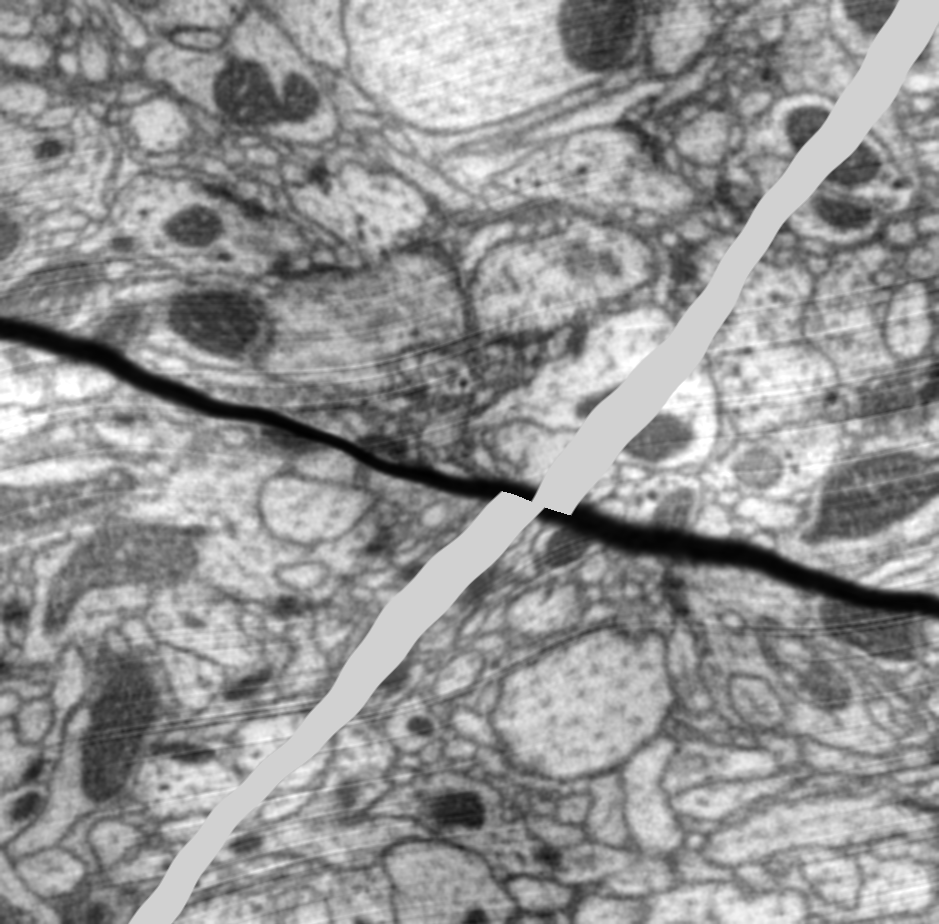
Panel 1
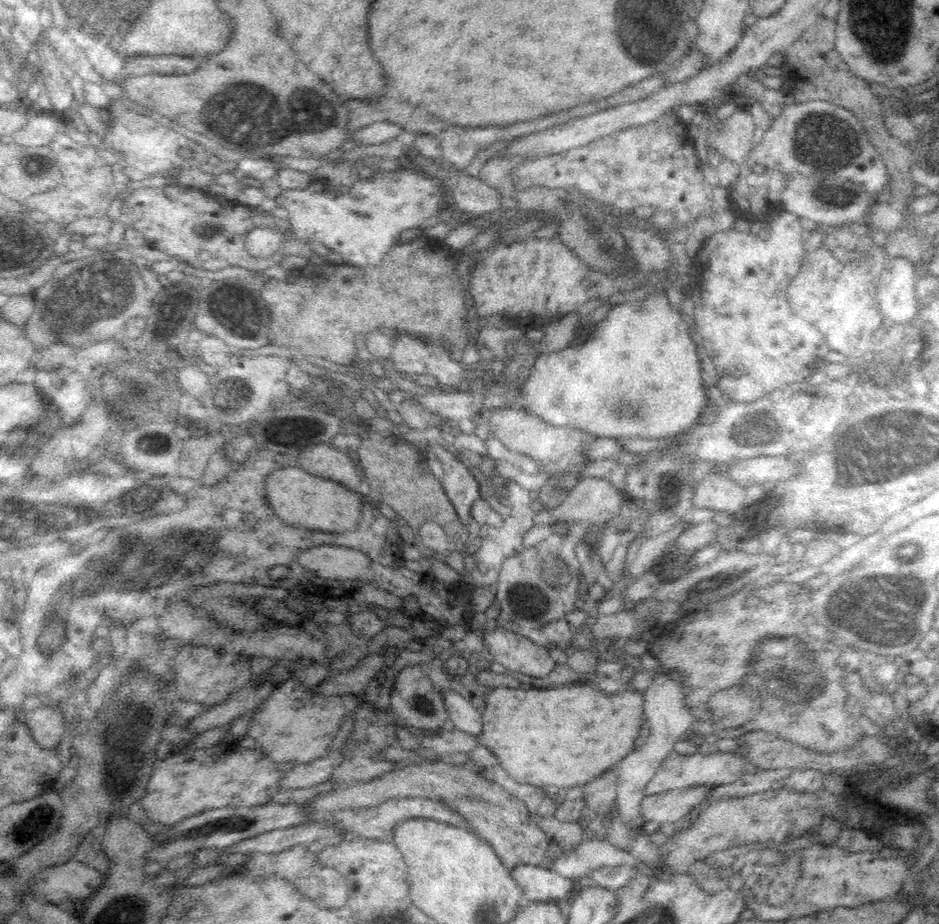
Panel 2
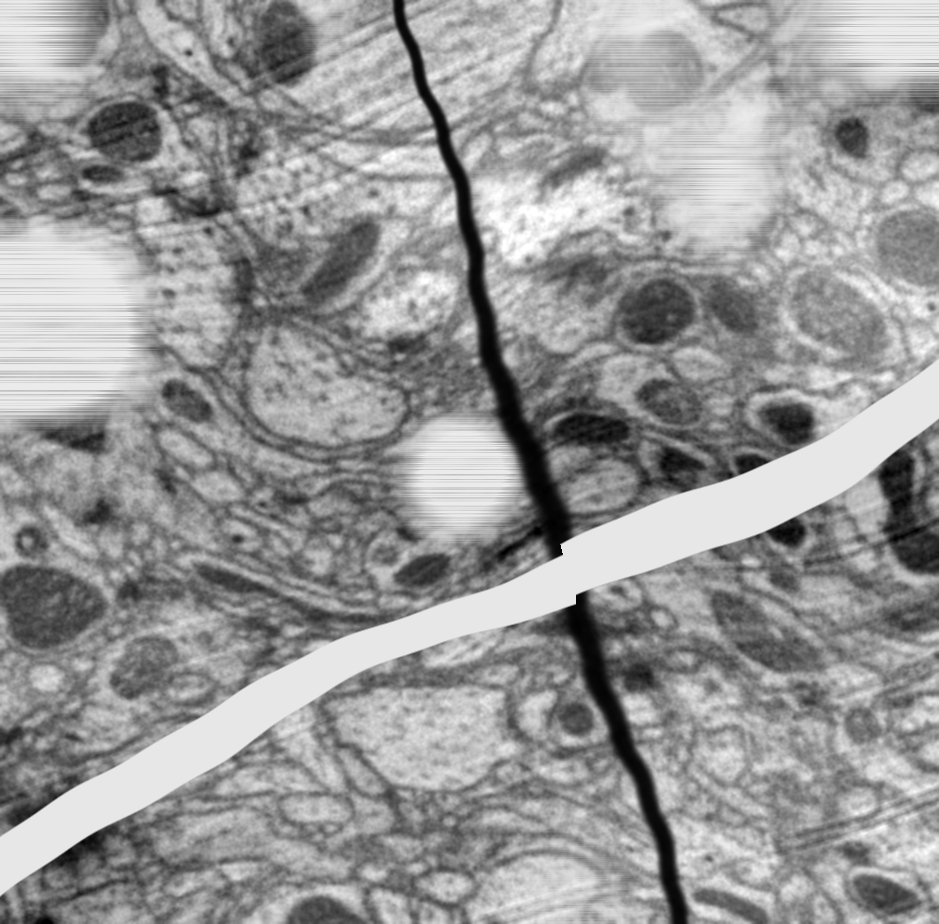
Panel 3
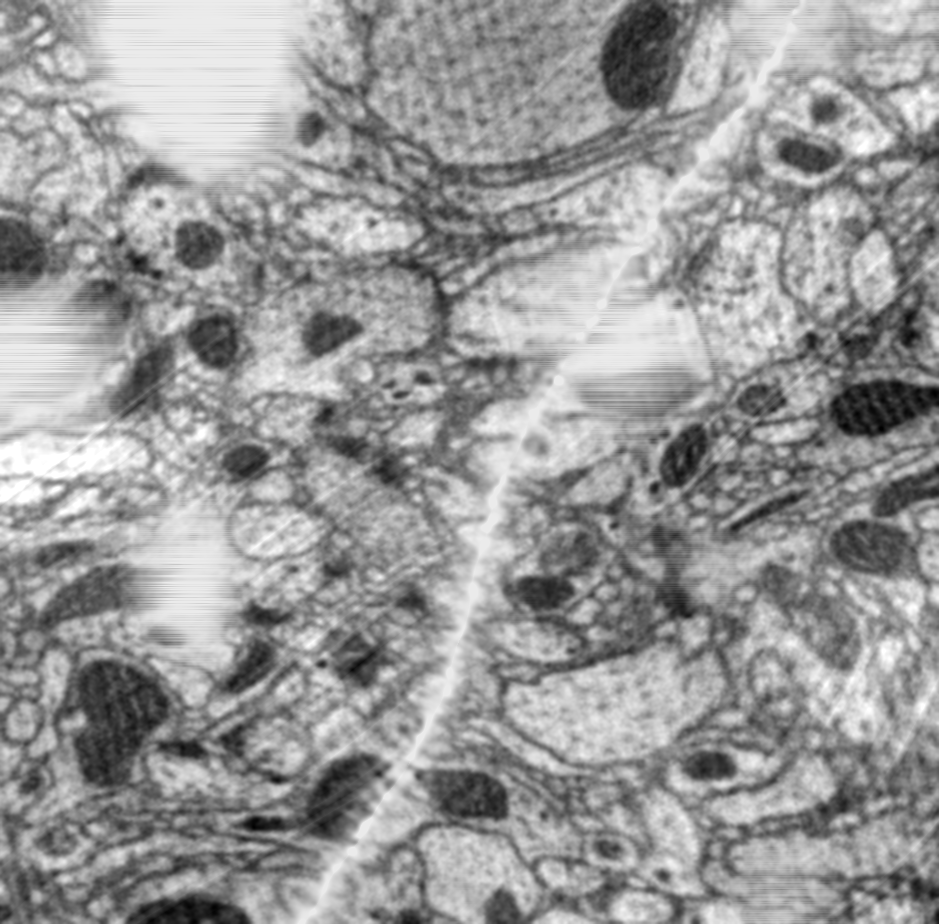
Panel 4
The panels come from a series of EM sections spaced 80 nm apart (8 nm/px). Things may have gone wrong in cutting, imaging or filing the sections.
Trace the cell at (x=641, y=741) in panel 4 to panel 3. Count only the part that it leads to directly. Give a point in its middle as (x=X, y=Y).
(x=416, y=737)

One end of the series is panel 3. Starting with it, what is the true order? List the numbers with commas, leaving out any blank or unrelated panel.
3, 2, 1, 4

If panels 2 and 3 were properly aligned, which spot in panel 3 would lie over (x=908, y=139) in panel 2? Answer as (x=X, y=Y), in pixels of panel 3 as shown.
(x=44, y=125)

